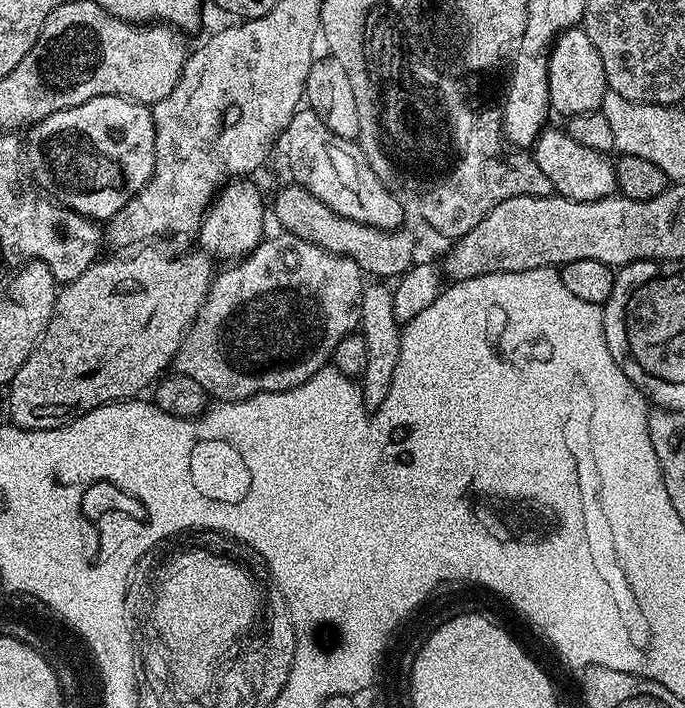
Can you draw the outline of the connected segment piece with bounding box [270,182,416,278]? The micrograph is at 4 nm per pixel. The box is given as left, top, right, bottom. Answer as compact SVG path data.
M288 182L288 185L277 194L271 197L270 212L276 215L276 220L283 231L292 236L302 238L306 242L314 242L314 246L322 246L330 254L338 254L350 258L360 268L361 273L372 278L388 278L393 276L399 278L412 267L416 252L416 244L412 236L405 230L389 230L386 228L375 228L366 226L362 222L354 222L354 218L344 218L326 202L318 202L310 190L295 182Z

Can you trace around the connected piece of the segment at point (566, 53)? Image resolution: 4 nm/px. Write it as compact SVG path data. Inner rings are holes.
M583 27L564 29L553 39L548 53L548 102L551 111L561 112L564 118L597 111L603 105L607 91L606 70L602 70L602 58L598 58L594 42L590 42Z

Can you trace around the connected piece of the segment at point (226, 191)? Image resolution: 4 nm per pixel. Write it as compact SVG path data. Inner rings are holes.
M252 178L229 179L209 204L198 233L199 247L207 252L209 257L217 261L220 259L228 260L224 262L236 262L253 252L260 245L260 241L265 239L266 196L264 200L254 181Z

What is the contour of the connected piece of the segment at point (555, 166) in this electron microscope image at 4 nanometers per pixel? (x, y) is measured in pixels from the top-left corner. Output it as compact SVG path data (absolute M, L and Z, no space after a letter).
M545 127L537 136L534 155L538 162L538 170L550 178L550 186L557 196L565 196L574 202L594 202L617 191L616 165L607 155L598 150L590 150L590 146L582 146L582 142L574 142L563 127Z

